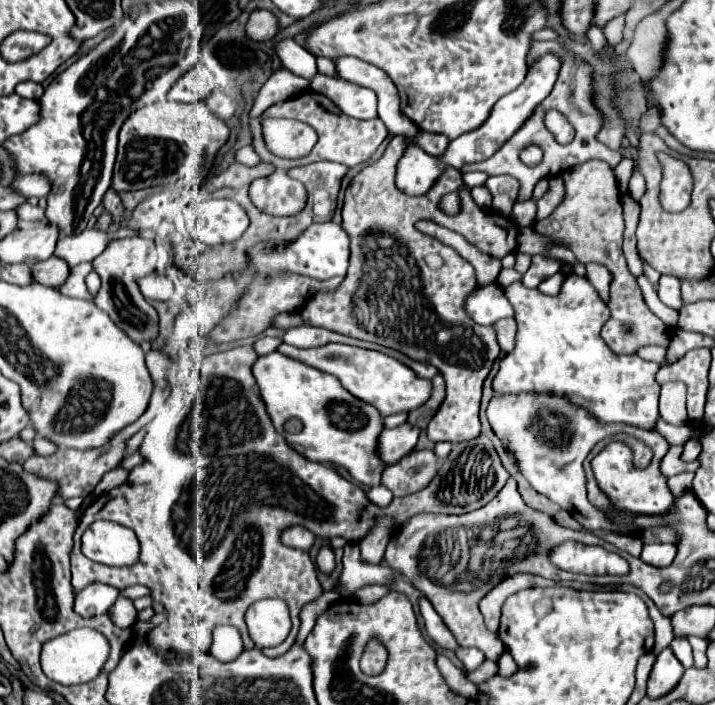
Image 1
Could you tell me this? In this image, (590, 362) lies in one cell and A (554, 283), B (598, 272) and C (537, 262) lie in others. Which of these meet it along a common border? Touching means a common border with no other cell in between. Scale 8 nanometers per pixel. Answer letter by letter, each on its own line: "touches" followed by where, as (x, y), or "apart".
A: touches (550, 294)
B: touches (596, 290)
C: touches (526, 286)

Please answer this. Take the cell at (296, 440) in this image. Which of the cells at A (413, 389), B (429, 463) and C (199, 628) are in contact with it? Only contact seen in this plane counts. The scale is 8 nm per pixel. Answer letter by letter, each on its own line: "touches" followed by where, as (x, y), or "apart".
A: touches (334, 377)
B: touches (382, 474)
C: touches (274, 426)

